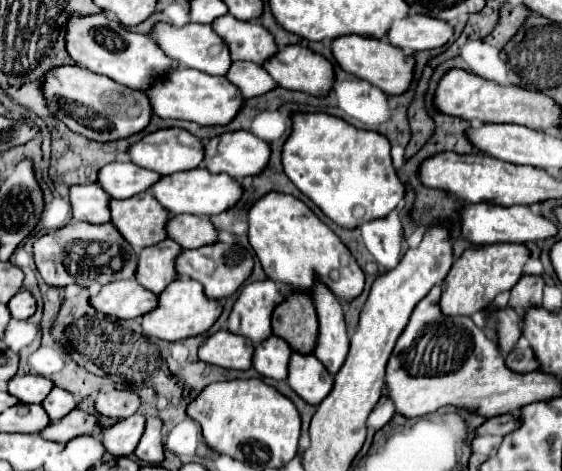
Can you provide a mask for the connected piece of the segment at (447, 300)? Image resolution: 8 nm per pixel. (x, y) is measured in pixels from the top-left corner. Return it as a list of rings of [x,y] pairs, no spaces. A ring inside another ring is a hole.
[[[493,244],[483,246],[483,250],[467,248],[459,260],[455,260],[441,288],[441,312],[445,316],[473,316],[475,312],[487,310],[497,294],[511,290],[523,276],[523,264],[529,256],[529,250],[523,244]]]

